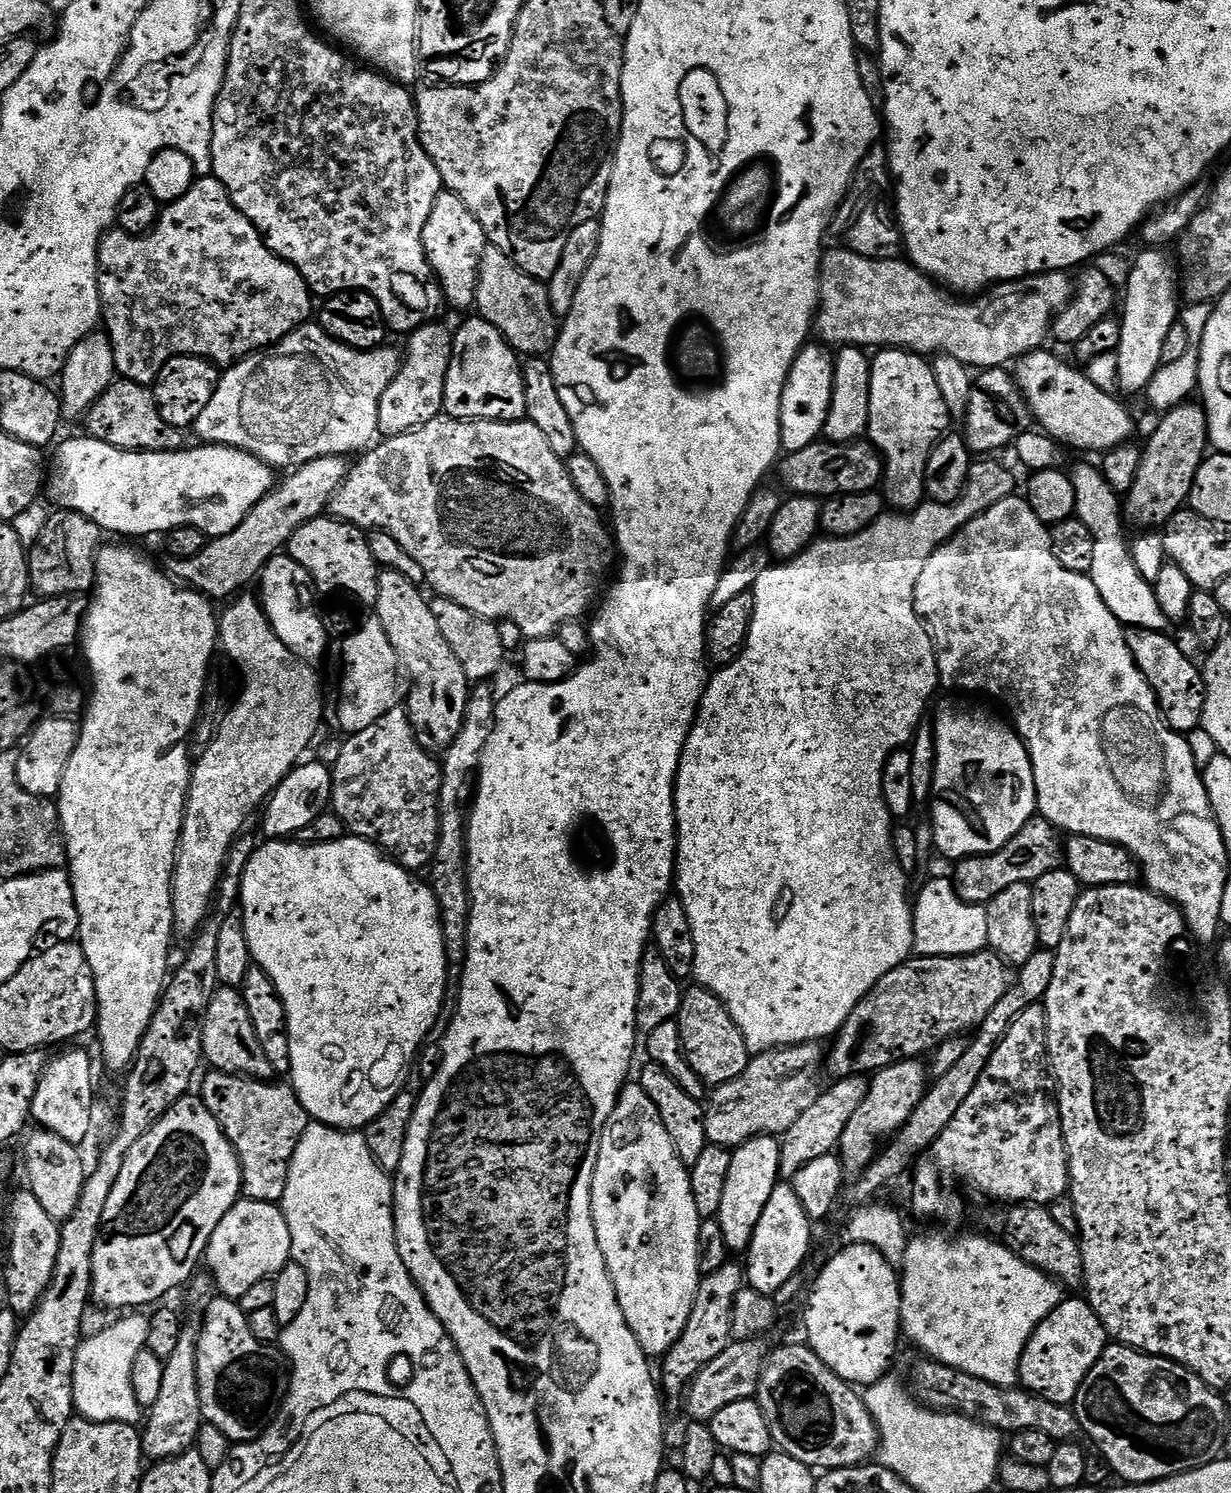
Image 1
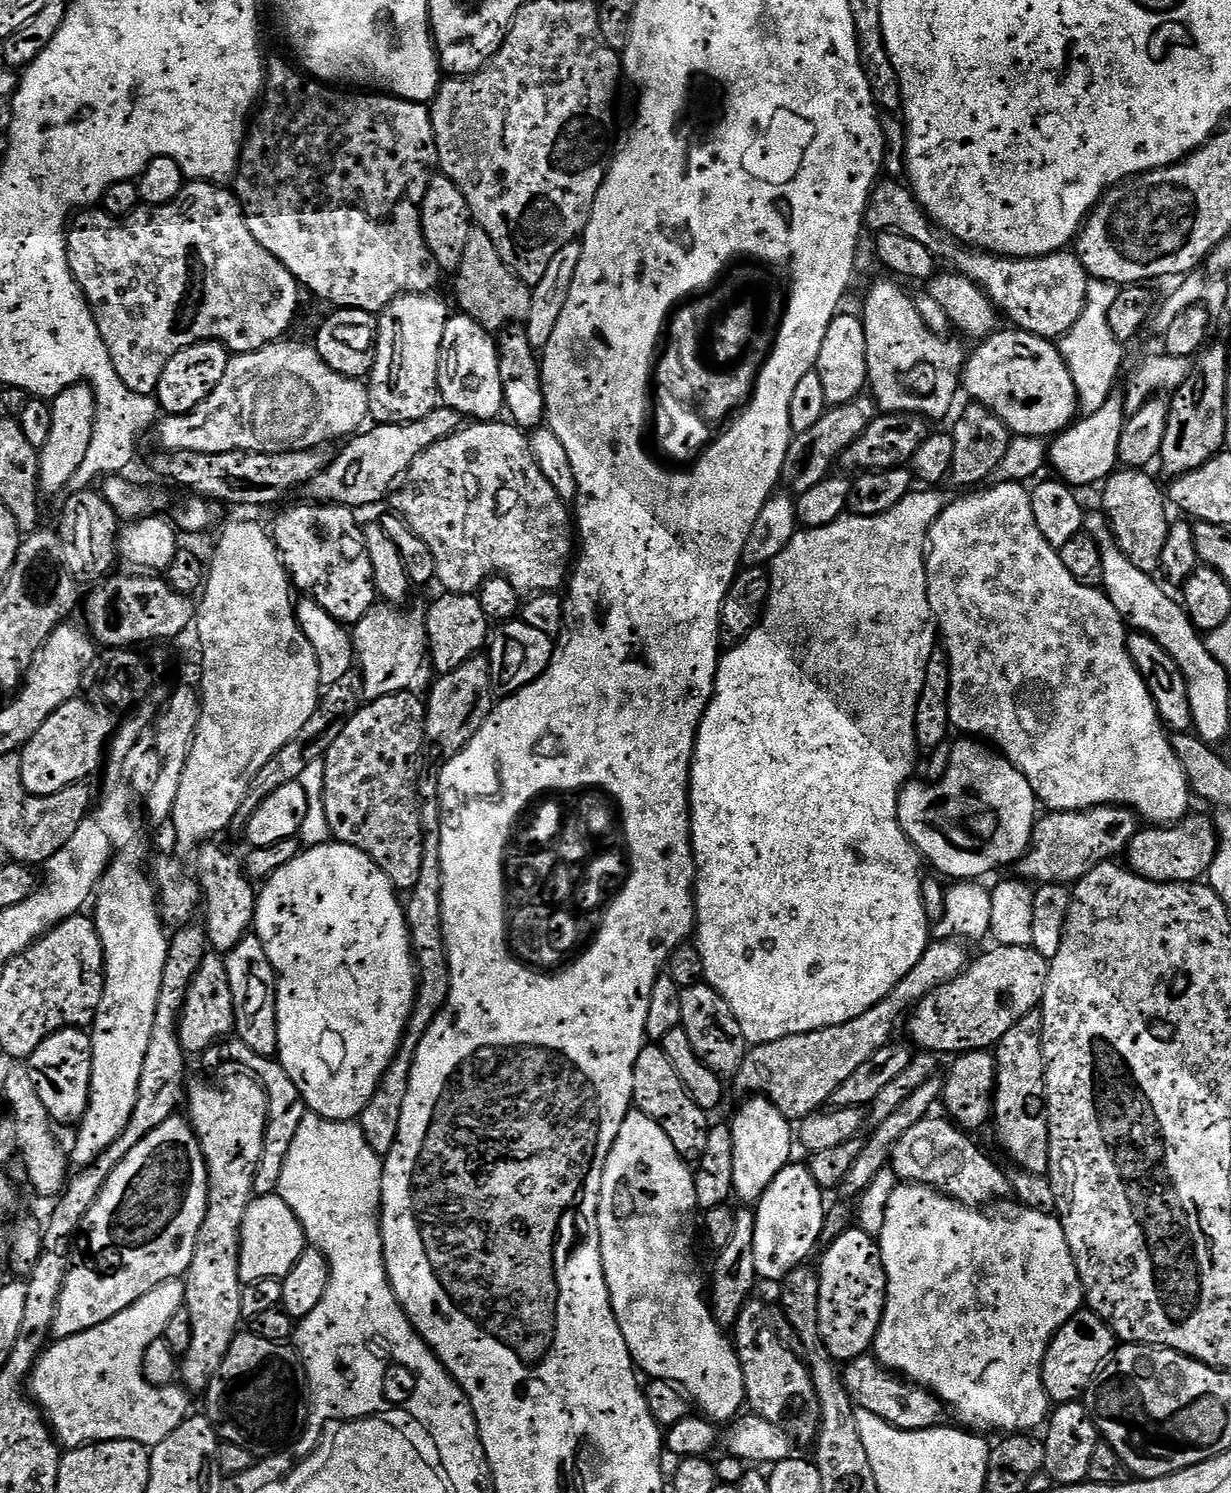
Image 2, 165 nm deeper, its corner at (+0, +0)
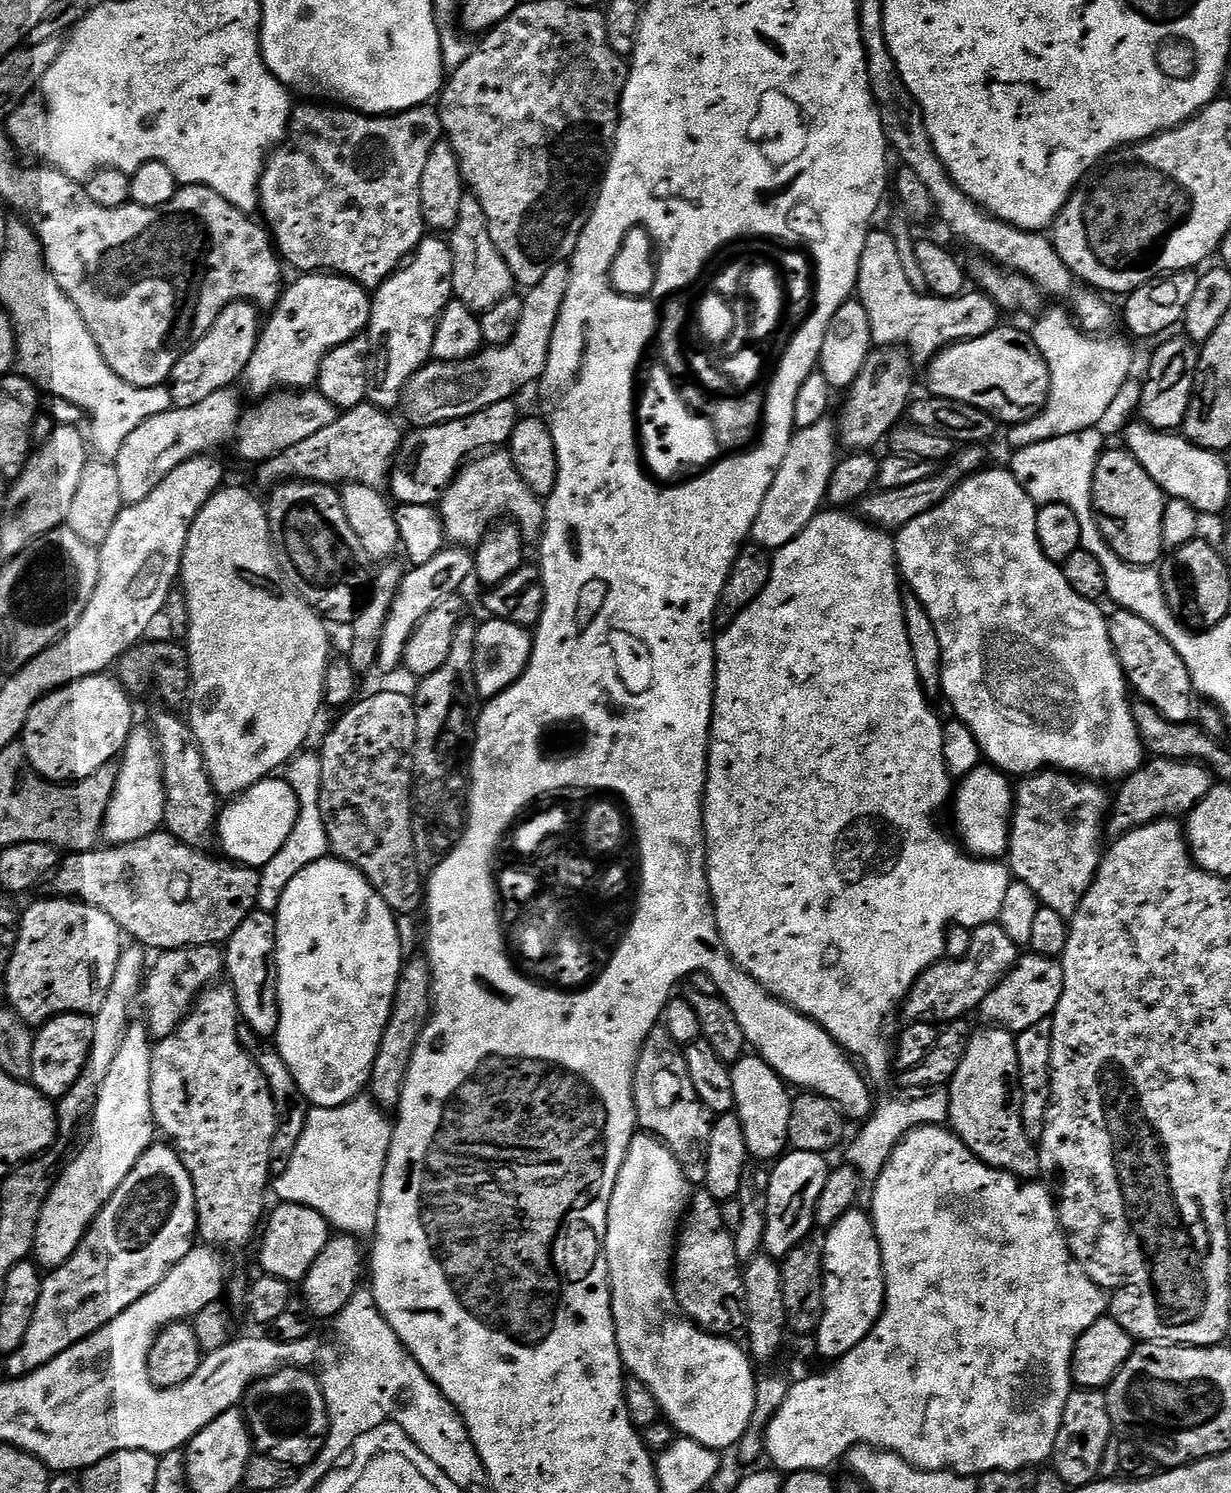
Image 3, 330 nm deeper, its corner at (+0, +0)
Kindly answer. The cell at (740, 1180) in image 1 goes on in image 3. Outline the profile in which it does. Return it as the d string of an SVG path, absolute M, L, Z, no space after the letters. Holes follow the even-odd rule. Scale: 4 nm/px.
M746 1054L741 1060L737 1060L731 1065L731 1070L736 1099L734 1112L742 1122L749 1157L756 1162L775 1161L789 1147L788 1131L793 1102L793 1097L788 1096L789 1085L781 1080L779 1074L762 1057L755 1054Z

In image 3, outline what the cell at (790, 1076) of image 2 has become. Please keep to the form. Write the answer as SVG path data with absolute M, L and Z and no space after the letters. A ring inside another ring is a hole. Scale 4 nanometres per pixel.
M1000 923L983 924L981 928L973 931L970 950L961 960L945 958L939 964L934 964L926 969L916 979L914 986L908 992L908 997L904 999L902 1016L904 1012L905 1021L915 1022L921 1020L927 1024L937 1026L948 1026L954 1020L965 1019L969 1015L967 1012L975 1013L986 998L986 994L990 994L990 990L994 990L998 986L998 982L1002 982L1002 978L1006 978L1009 970L1016 967L1017 959L1018 946L1006 935L1006 930L1002 930Z

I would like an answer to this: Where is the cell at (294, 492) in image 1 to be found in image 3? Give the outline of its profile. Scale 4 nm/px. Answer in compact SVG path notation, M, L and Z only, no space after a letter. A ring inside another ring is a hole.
M515 399L494 402L478 414L466 418L454 418L438 426L418 428L403 437L390 477L390 496L396 504L414 506L439 505L444 492L469 460L489 451L500 450L507 445L518 419Z

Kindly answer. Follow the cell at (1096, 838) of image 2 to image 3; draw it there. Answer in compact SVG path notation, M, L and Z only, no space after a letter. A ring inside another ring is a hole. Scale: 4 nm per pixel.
M1149 759L1133 774L1119 785L1120 793L1115 793L1110 804L1110 811L1106 817L1106 828L1112 831L1113 837L1124 836L1130 830L1138 830L1142 826L1152 824L1156 820L1165 818L1184 818L1198 806L1209 794L1214 783L1214 777L1207 767L1196 763L1195 760L1162 760Z

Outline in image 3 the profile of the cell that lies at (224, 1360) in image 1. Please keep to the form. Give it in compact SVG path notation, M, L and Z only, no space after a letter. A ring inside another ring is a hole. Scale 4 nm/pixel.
M291 1366L278 1370L265 1380L260 1380L248 1389L242 1401L244 1418L248 1429L252 1431L252 1447L261 1456L269 1456L278 1462L303 1470L320 1457L320 1452L328 1440L328 1407L324 1390L319 1379L312 1377L313 1373L306 1368Z

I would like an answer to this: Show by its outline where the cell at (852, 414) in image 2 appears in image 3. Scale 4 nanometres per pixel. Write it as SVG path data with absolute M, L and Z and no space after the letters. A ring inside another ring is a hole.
M876 346L866 358L866 366L862 366L862 374L853 382L852 387L847 389L848 401L840 412L838 419L838 440L841 445L848 447L849 453L872 452L876 447L887 441L889 432L905 419L908 405L914 399L912 393L912 368L914 361L908 354L908 349L903 346Z

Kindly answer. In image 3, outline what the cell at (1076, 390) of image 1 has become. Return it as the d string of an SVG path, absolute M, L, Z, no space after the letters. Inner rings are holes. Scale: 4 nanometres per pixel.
M997 326L984 336L961 340L937 352L926 365L927 391L978 406L978 410L986 410L1004 426L1021 424L1037 416L1050 394L1050 370L1025 333L1023 336L1016 328L1004 327Z

